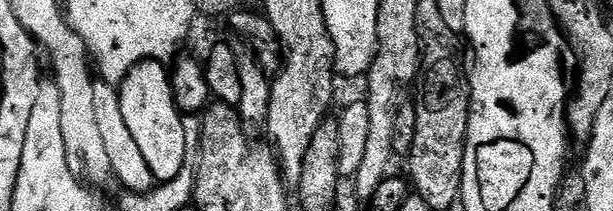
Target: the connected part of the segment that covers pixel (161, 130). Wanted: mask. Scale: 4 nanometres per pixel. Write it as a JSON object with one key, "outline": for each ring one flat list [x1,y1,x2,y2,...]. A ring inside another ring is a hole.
{"outline":[[144,60,129,70,128,77,119,81,118,87,126,126,130,126,130,134,134,134,146,163,150,165,153,181,163,182,177,177,186,162,187,152,184,116,174,102,169,69,161,61]]}

